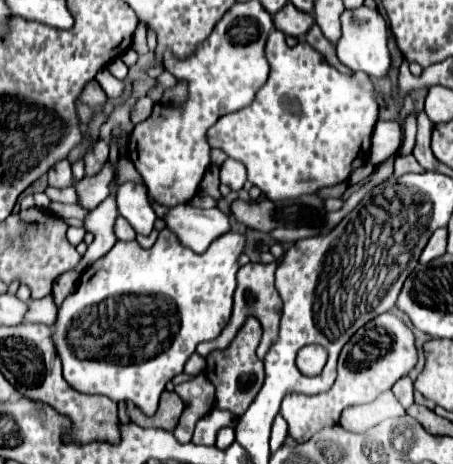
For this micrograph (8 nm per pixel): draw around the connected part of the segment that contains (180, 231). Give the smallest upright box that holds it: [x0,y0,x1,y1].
[164,204,230,254]

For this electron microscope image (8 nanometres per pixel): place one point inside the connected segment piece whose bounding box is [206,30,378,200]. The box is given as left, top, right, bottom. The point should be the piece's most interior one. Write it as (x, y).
(309, 124)

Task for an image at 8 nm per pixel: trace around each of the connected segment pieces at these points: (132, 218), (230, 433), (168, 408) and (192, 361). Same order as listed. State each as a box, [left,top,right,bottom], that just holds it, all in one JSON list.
[[118,182,156,236],[216,428,234,448],[128,390,184,430],[184,352,206,376]]

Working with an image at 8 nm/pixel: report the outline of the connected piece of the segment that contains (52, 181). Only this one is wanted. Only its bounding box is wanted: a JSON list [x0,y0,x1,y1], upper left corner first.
[48,160,72,188]

